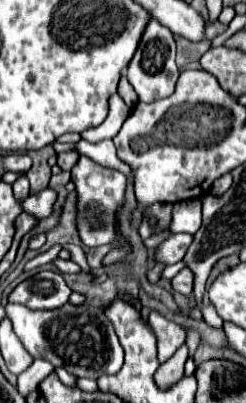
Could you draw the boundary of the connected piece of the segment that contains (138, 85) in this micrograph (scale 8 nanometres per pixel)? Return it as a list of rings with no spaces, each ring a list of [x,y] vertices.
[[[152,19],[142,35],[142,43],[136,49],[134,59],[130,61],[126,69],[126,77],[130,85],[134,87],[134,91],[138,93],[140,101],[152,103],[156,99],[164,99],[174,93],[174,87],[178,81],[178,67],[174,63],[174,57],[176,57],[176,43],[174,43],[170,29],[166,31],[166,27],[162,27],[158,21]]]

